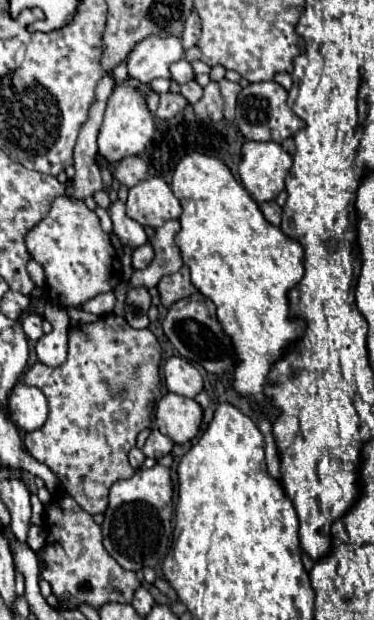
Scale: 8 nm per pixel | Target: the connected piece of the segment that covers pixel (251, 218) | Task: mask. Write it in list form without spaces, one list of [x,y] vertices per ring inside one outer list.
[[[191,152],[181,156],[173,172],[171,190],[173,194],[177,194],[177,198],[181,198],[183,206],[183,214],[179,218],[181,230],[175,242],[181,250],[183,262],[191,270],[191,282],[203,296],[207,296],[217,306],[217,318],[237,350],[239,364],[235,370],[233,386],[241,396],[251,396],[273,420],[275,410],[267,408],[263,386],[267,384],[271,364],[281,358],[283,350],[291,342],[295,342],[301,336],[301,330],[305,328],[301,320],[287,320],[287,292],[303,278],[303,250],[299,242],[285,238],[285,234],[277,226],[271,226],[263,218],[257,202],[247,194],[247,190],[231,174],[229,166],[219,158],[211,158],[203,152]]]

